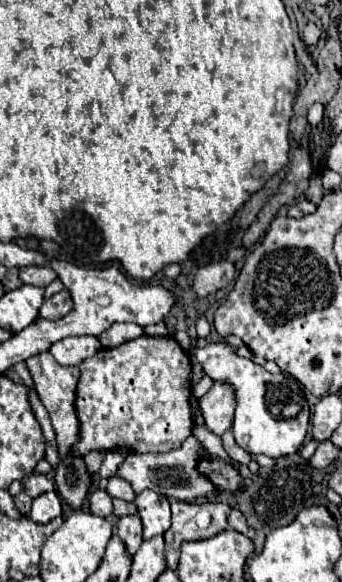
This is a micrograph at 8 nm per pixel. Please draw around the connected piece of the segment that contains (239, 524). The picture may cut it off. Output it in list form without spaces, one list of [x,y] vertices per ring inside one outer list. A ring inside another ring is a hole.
[[[232,509],[229,517],[228,523],[231,528],[235,528],[235,530],[239,530],[241,534],[247,535],[249,532],[249,526],[245,520],[243,520],[243,514],[236,509]]]

